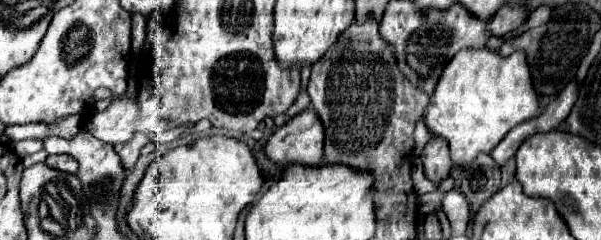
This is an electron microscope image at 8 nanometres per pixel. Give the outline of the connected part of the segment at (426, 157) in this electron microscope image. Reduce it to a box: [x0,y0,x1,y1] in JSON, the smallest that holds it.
[422,138,452,186]

